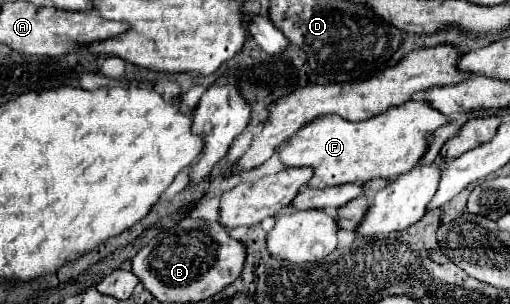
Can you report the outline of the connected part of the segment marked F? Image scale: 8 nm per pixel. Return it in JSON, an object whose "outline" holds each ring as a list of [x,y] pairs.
{"outline":[[[410,99],[358,123],[338,115],[326,115],[314,119],[292,135],[278,155],[288,167],[314,167],[314,177],[308,185],[316,189],[342,183],[366,183],[376,177],[392,179],[420,163],[422,155],[428,151],[430,135],[436,127],[446,125],[446,121],[448,117],[442,117],[442,113],[430,107],[424,99]]]}

